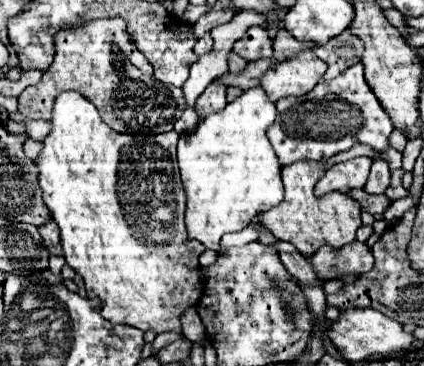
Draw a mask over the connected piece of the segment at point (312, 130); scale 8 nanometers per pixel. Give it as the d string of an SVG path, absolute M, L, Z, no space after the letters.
M356 63L332 81L320 81L308 95L278 99L276 109L278 119L268 127L268 139L282 167L296 161L326 161L356 143L384 151L388 135L394 131L388 113L364 79L362 63Z

